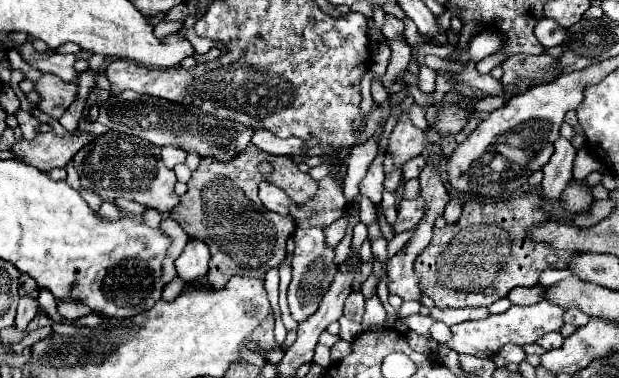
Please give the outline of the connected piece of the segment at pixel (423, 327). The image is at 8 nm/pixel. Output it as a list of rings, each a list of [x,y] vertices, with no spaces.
[[[407,318],[405,322],[407,322],[407,326],[409,326],[413,332],[417,332],[419,336],[421,336],[421,334],[425,334],[425,336],[431,340],[429,330],[431,330],[431,326],[435,324],[435,320],[433,320],[433,318]]]

